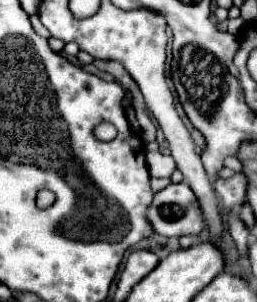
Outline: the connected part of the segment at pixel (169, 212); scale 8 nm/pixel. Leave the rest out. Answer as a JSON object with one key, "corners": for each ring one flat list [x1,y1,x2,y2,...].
{"corners":[[186,183,168,185,154,195,148,219,158,235,182,237,200,235,206,227,196,195]]}

